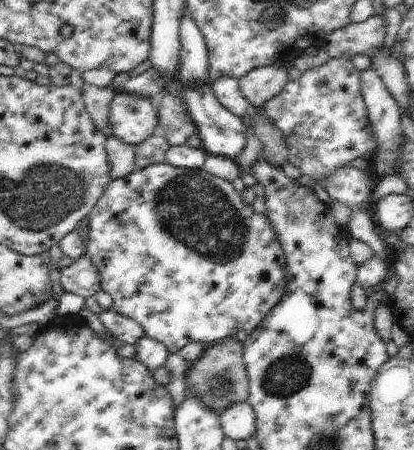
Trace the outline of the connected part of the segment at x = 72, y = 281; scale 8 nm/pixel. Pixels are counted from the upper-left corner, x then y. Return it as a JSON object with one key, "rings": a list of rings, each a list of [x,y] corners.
{"rings":[[[84,254],[76,262],[56,272],[56,280],[60,282],[64,292],[72,292],[80,298],[94,296],[100,290],[100,274],[90,262],[90,258]]]}

